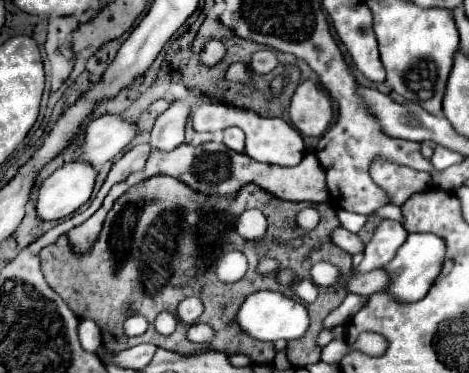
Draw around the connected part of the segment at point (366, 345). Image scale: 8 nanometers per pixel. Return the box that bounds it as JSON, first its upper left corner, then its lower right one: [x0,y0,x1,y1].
[351,332,388,356]

